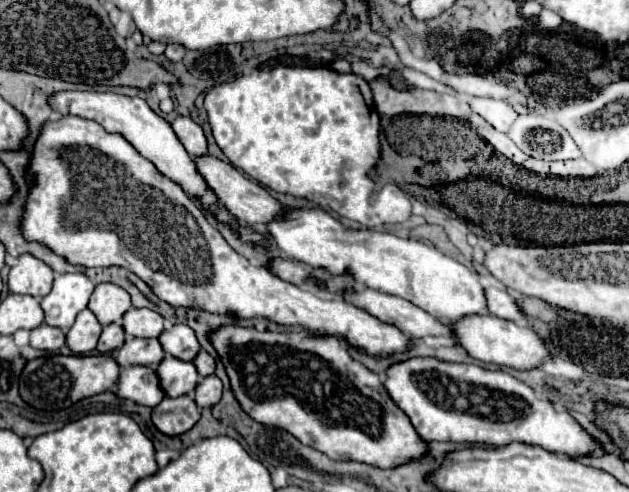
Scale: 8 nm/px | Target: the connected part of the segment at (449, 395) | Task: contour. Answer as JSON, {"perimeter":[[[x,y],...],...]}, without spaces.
{"perimeter":[[[413,357],[387,371],[385,387],[425,441],[481,443],[493,447],[519,441],[571,459],[603,455],[603,447],[567,411],[555,409],[551,401],[537,397],[529,385],[505,371]]]}

